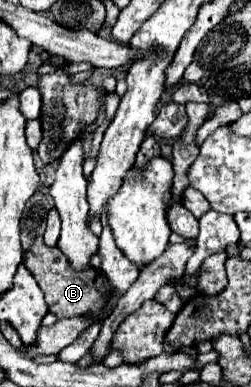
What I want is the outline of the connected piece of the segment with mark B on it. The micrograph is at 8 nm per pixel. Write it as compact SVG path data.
M38 236L34 240L34 244L30 246L30 250L24 252L24 266L26 270L36 278L38 286L42 288L44 296L46 296L46 304L50 306L50 312L56 316L56 318L70 318L70 316L82 316L82 314L94 314L102 308L102 302L104 302L104 282L106 282L106 276L102 280L102 272L96 270L96 268L88 268L88 270L82 270L82 272L74 272L68 264L68 258L60 252L60 248L48 248L44 243L43 237Z

